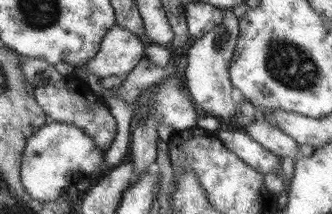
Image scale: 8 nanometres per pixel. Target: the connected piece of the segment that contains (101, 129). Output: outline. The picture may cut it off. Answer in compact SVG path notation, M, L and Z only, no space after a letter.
M70 75L63 77L57 84L37 87L35 97L49 121L70 123L89 134L101 152L109 150L115 139L115 119L111 117L105 99L92 92L81 78Z

